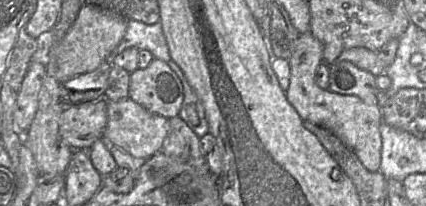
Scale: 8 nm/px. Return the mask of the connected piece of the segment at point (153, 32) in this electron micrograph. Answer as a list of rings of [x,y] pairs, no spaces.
[[[127,20],[125,35],[111,53],[107,62],[110,63],[113,57],[130,47],[137,48],[138,50],[144,49],[151,52],[154,58],[164,61],[171,68],[180,80],[183,89],[183,101],[178,116],[189,126],[189,128],[192,129],[197,137],[201,138],[209,133],[206,118],[202,118],[202,122],[199,122],[198,125],[194,126],[188,116],[188,106],[190,105],[195,109],[198,97],[190,87],[182,70],[170,56],[160,20],[154,24],[145,24],[136,20]]]

